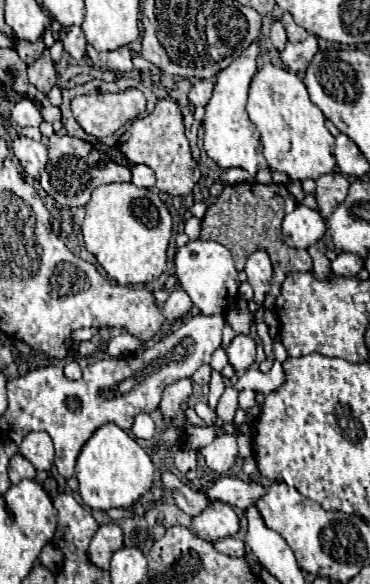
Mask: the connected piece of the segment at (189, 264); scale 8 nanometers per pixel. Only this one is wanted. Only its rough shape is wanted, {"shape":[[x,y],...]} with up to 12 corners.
{"shape":[[193,240],[175,274],[201,314],[225,314],[237,296],[231,252]]}

